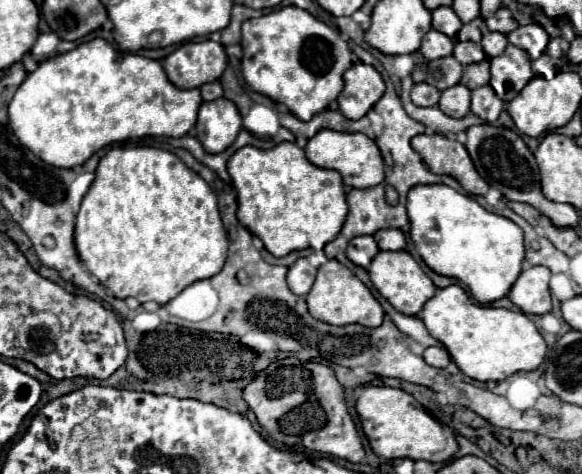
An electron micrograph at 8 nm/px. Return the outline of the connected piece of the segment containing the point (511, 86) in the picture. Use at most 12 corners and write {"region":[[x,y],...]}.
{"region":[[511,44],[489,58],[491,86],[505,102],[535,76]]}

